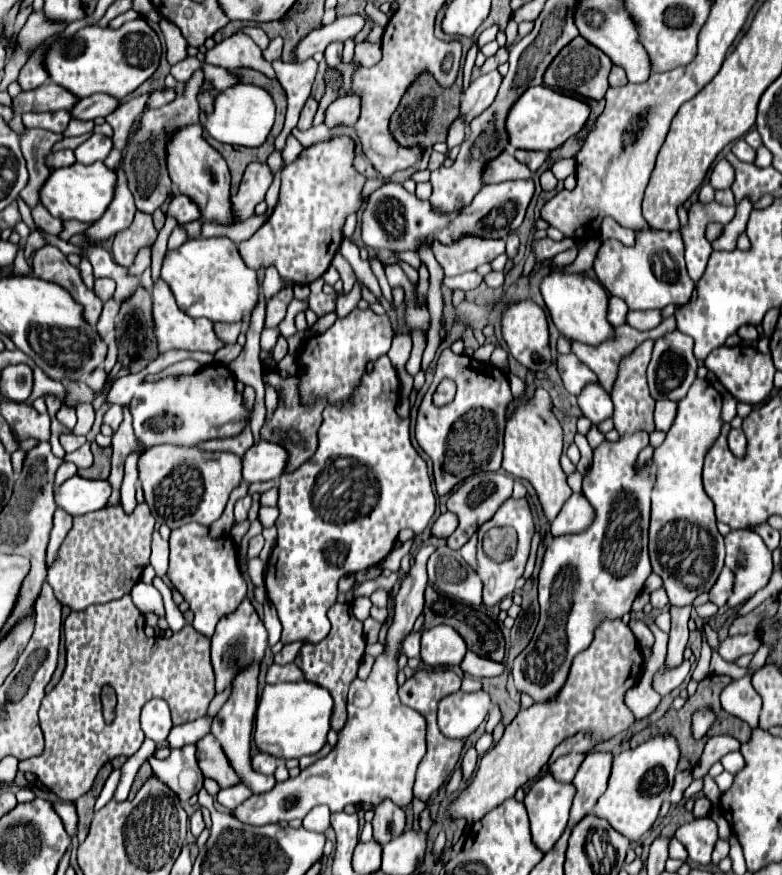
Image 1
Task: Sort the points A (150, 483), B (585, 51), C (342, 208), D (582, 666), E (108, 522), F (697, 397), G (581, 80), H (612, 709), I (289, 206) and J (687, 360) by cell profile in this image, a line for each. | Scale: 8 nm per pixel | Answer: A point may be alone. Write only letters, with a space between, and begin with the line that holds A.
A
B G
C I
D H
E
F
J

